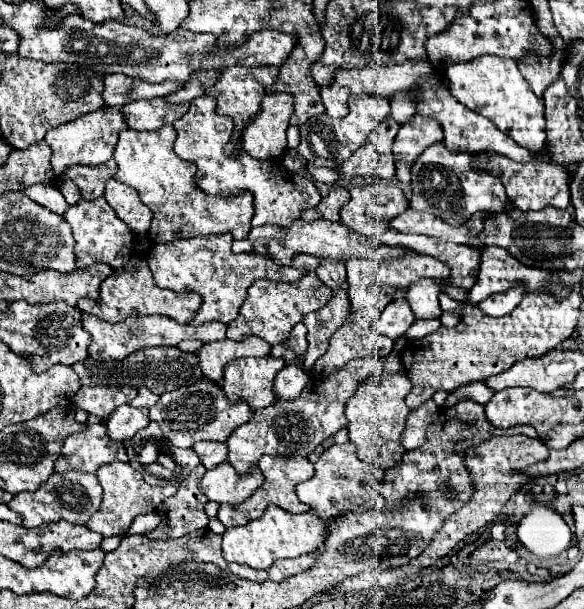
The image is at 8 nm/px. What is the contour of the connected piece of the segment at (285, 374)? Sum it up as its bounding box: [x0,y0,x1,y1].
[275,362,309,400]

